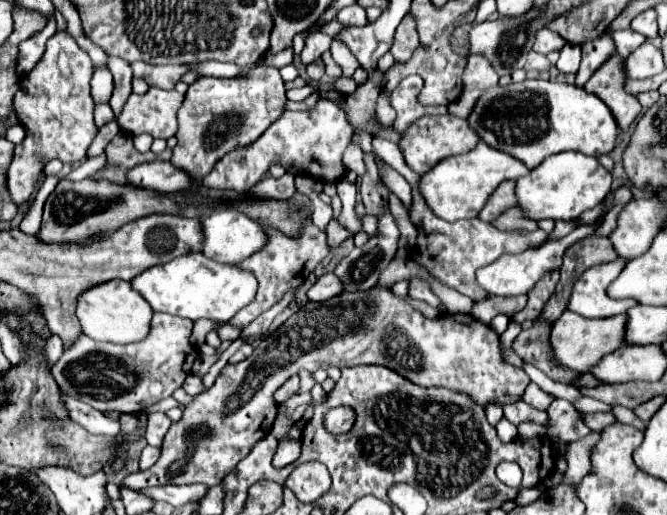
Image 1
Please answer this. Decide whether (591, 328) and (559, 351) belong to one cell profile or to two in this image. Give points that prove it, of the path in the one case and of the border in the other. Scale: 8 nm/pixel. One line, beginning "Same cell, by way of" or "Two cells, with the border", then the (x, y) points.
Same cell, by way of (581, 341)

